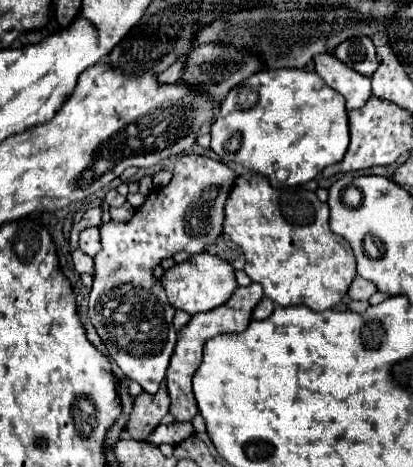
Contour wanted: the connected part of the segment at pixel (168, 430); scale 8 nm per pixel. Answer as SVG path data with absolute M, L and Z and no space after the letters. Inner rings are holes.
M173 422L173 424L159 424L155 428L155 432L151 432L151 436L147 438L151 444L159 446L159 444L171 444L177 446L179 442L183 442L185 438L189 438L193 434L193 424L185 424L185 422Z

